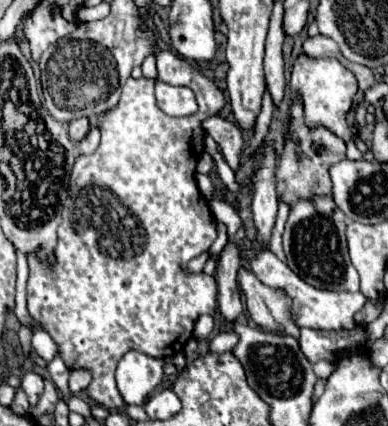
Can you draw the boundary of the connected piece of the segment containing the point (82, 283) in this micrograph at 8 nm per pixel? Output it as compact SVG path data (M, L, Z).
M159 52L157 54L157 64L163 66L173 66L175 64L175 72L171 72L177 80L177 84L193 84L193 92L199 104L199 112L195 116L189 118L171 118L165 112L161 112L155 104L155 94L153 94L153 86L155 80L147 80L147 78L139 78L133 80L129 78L121 90L121 100L119 104L103 114L103 122L99 126L101 130L101 144L97 148L97 152L93 152L91 156L79 156L73 172L71 172L71 182L69 182L69 190L67 190L67 200L65 200L65 210L63 210L63 220L59 224L59 240L55 246L55 264L45 266L39 250L29 252L29 282L27 282L27 308L29 308L29 316L41 324L41 328L55 340L55 344L59 346L59 354L63 358L63 362L73 370L73 368L85 368L93 372L93 382L87 388L87 394L101 406L109 408L109 410L121 410L123 408L123 398L115 386L115 364L121 360L121 356L125 354L125 350L137 350L143 352L147 356L153 358L167 358L167 356L175 356L177 350L183 350L187 340L193 336L193 324L199 318L199 314L217 314L217 282L214 276L206 275L204 272L197 274L185 274L183 272L183 264L187 264L191 258L203 254L209 250L209 246L213 244L213 240L217 238L217 221L213 217L207 200L201 196L201 192L197 190L195 184L195 166L199 160L199 152L203 152L203 128L201 128L201 120L219 114L219 110L225 106L225 98L223 92L215 86L215 82L207 80L203 74L199 74L195 68L191 68L183 58L179 58L173 52Z

